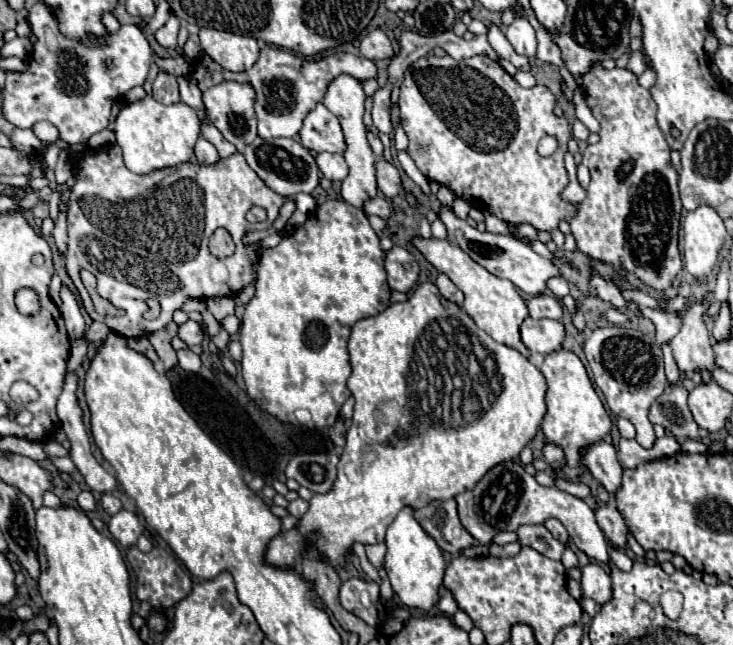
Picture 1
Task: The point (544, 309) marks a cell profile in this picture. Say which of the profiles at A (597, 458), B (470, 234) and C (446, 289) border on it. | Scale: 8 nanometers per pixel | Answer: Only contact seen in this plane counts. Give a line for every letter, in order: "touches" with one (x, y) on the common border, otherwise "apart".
A: apart
B: touches (539, 294)
C: apart

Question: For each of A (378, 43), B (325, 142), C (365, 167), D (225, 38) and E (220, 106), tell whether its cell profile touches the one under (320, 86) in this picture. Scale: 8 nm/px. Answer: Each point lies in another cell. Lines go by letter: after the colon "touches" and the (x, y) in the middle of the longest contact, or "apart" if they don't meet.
A: touches (367, 58)
B: touches (305, 116)
C: touches (338, 76)
D: touches (232, 70)
E: touches (255, 96)

